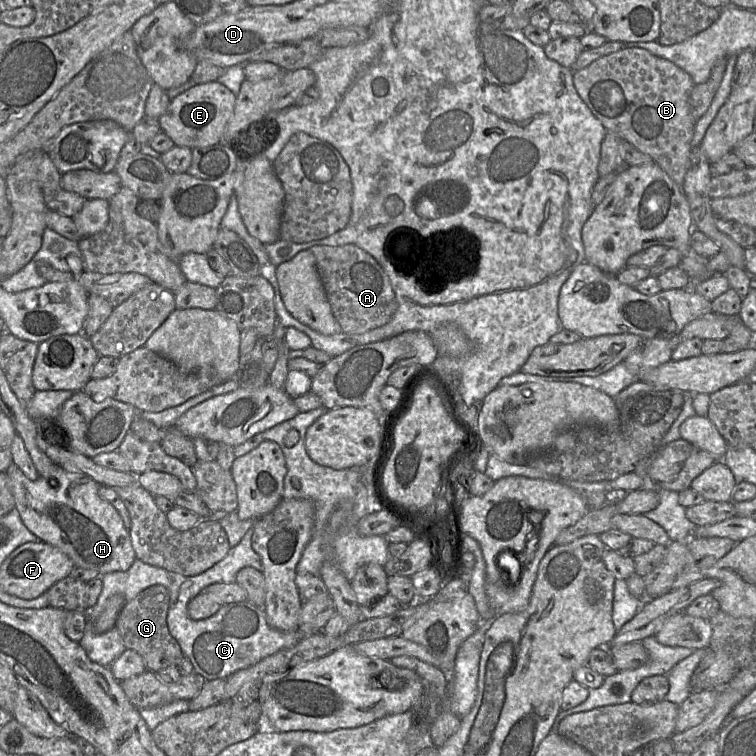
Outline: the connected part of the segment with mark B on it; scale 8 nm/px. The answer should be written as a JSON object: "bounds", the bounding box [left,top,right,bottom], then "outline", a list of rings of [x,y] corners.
{"bounds":[573,48,696,186],"outline":[[[625,48],[603,56],[585,68],[573,71],[573,84],[579,97],[602,123],[606,133],[616,134],[621,141],[626,141],[640,152],[649,155],[676,185],[682,186],[690,167],[693,149],[691,140],[696,125],[689,105],[689,96],[695,84],[686,71],[643,48]]]}

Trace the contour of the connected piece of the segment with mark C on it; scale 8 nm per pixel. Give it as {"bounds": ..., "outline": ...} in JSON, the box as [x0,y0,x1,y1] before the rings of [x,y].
{"bounds":[79,527,303,681],"outline":[[[251,527],[241,541],[232,547],[227,555],[205,572],[195,576],[184,576],[160,567],[151,566],[136,559],[126,571],[116,571],[100,575],[103,586],[94,606],[84,612],[87,624],[79,644],[89,659],[102,666],[109,667],[126,649],[116,627],[99,634],[94,624],[104,611],[108,599],[115,594],[123,594],[126,602],[132,600],[138,593],[152,585],[162,585],[169,592],[169,608],[167,626],[170,634],[176,639],[184,657],[193,665],[193,671],[203,676],[207,681],[217,678],[226,679],[236,671],[250,667],[262,659],[284,649],[293,647],[303,637],[297,631],[280,631],[267,623],[263,607],[257,607],[248,600],[224,604],[211,617],[193,620],[188,615],[188,603],[206,587],[218,583],[236,582],[236,575],[244,567],[253,567],[263,571],[260,556],[252,548],[254,527]]]}

